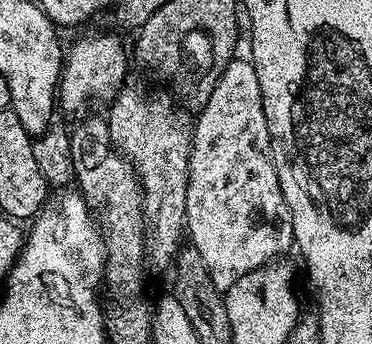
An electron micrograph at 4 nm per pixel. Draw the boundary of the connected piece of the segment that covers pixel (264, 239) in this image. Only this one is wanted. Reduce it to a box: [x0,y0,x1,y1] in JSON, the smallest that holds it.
[184,59,294,290]

